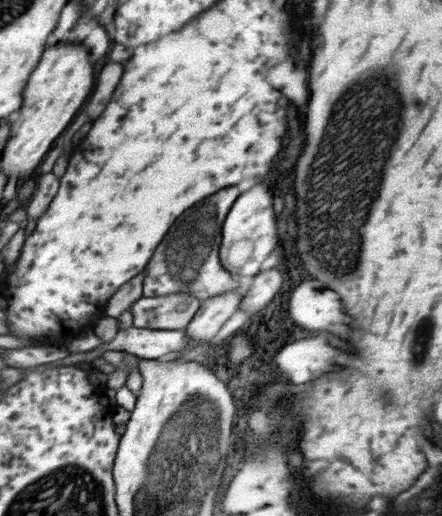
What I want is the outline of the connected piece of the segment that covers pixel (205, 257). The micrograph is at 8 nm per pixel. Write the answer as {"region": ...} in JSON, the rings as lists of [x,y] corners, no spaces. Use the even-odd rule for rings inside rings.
{"region":[[[235,185],[231,189],[221,189],[219,193],[213,193],[211,197],[199,201],[199,205],[193,205],[191,211],[183,213],[183,217],[175,221],[175,229],[167,233],[167,241],[163,241],[163,245],[155,249],[145,267],[142,279],[143,297],[187,294],[202,301],[241,287],[235,277],[223,269],[218,258],[221,226],[237,197],[239,191]]]}

